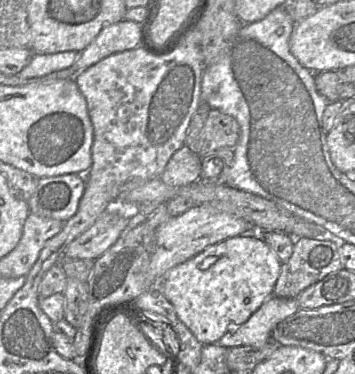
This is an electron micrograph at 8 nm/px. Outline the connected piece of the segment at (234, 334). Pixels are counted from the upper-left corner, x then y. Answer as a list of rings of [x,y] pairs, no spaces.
[[[272,295],[269,297],[260,308],[251,315],[251,317],[243,324],[234,329],[228,331],[217,342],[220,346],[226,348],[239,347],[239,346],[251,346],[254,348],[261,348],[271,339],[271,333],[273,328],[288,316],[294,314],[300,309],[299,304],[294,298],[282,298]]]

